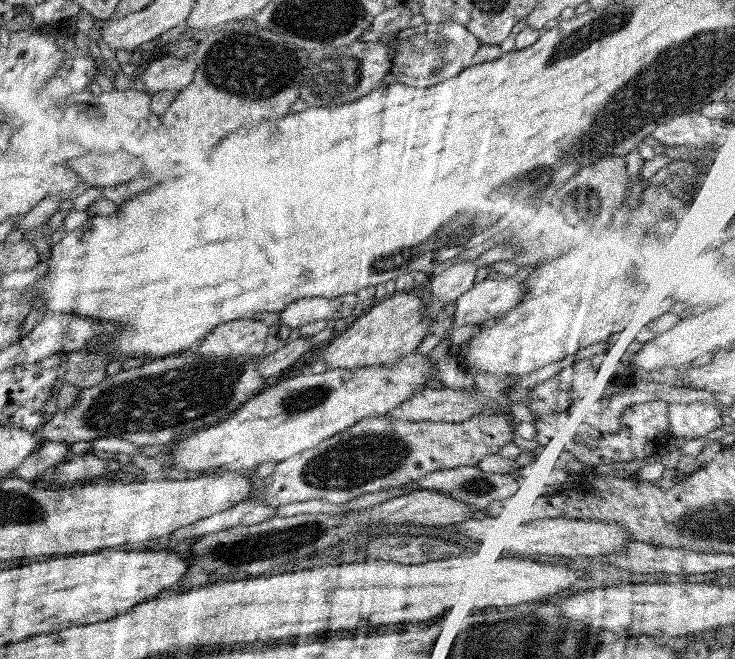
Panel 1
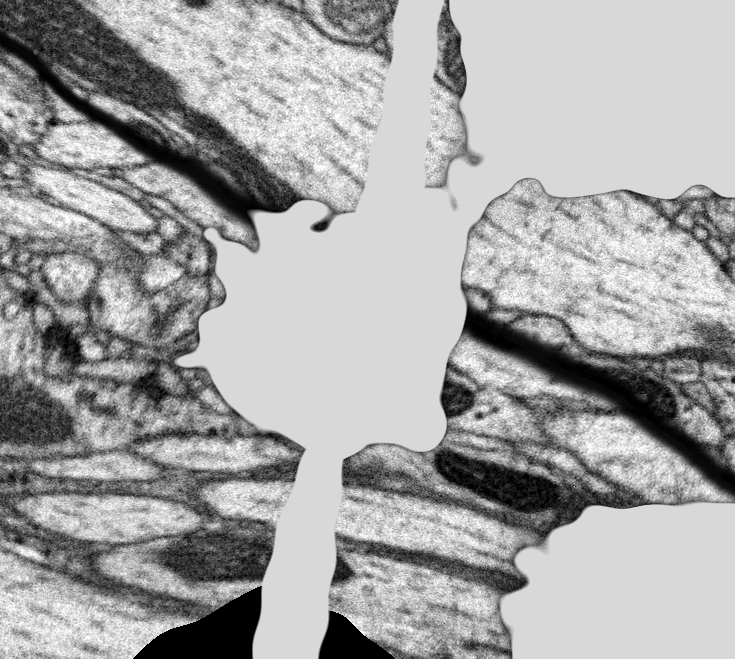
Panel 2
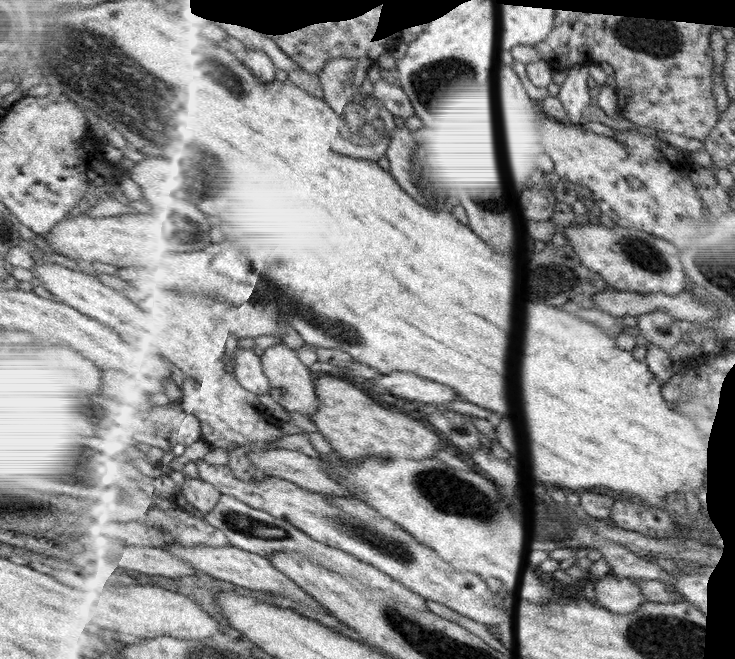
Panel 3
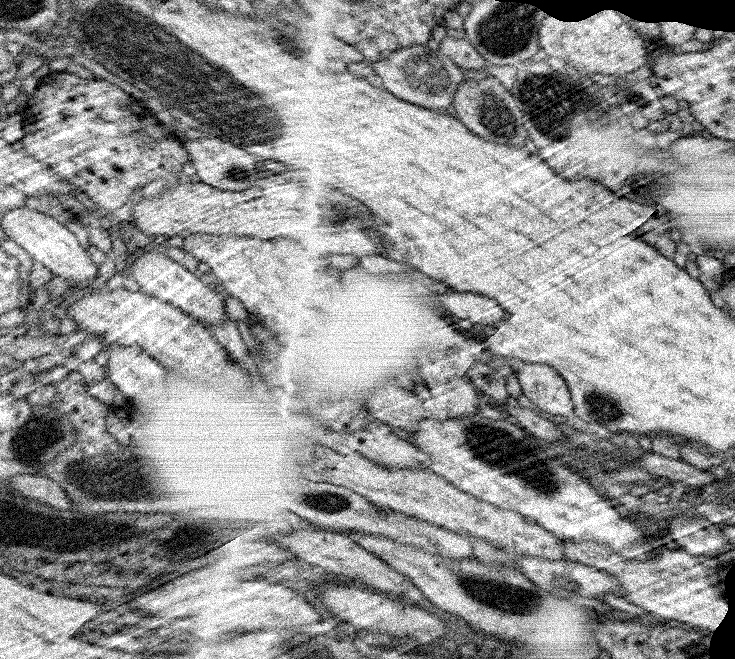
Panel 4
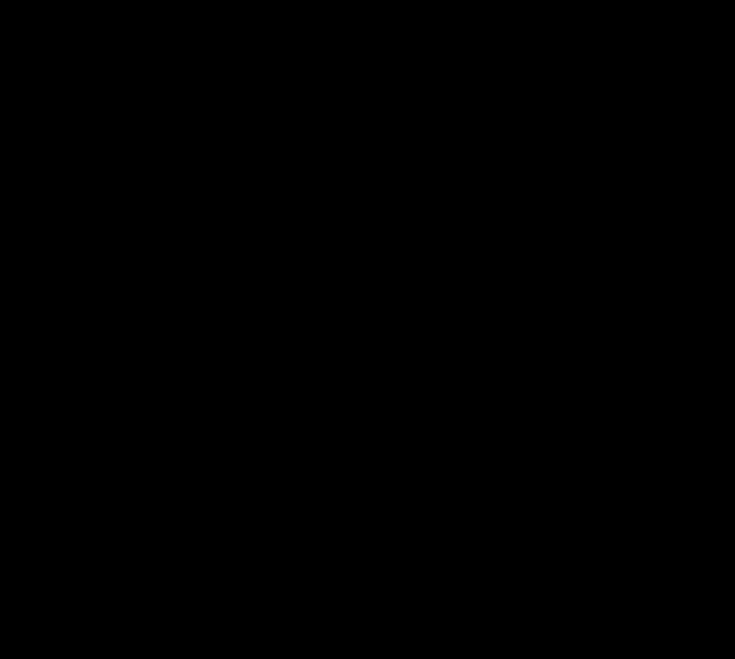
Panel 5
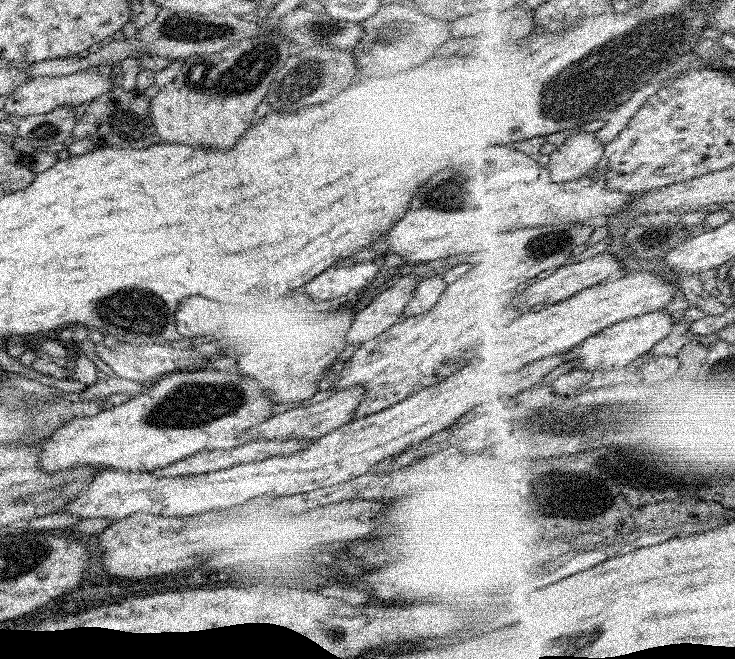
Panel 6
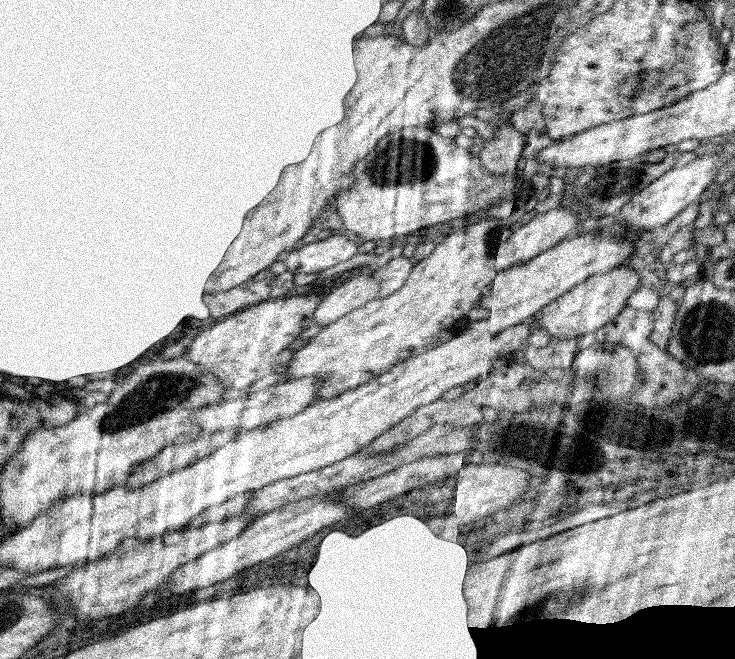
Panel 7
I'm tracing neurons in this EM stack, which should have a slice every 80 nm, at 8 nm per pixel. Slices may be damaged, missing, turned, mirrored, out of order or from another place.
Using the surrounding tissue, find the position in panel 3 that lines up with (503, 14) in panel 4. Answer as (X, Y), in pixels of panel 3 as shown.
(443, 68)

